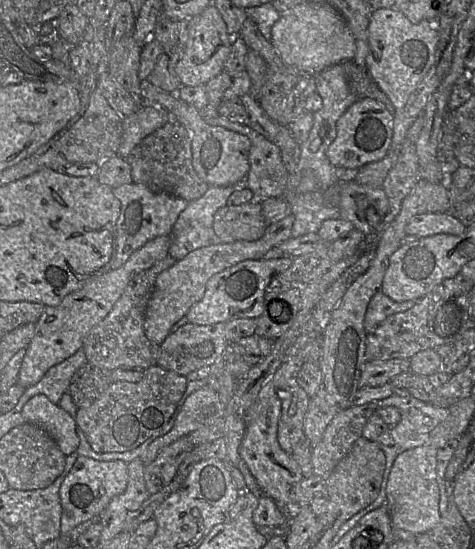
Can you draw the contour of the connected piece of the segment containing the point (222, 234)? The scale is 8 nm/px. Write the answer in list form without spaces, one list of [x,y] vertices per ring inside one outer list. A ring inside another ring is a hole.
[[[249,202],[219,208],[214,214],[212,228],[222,243],[232,243],[260,239],[267,225],[261,213],[261,205]]]

